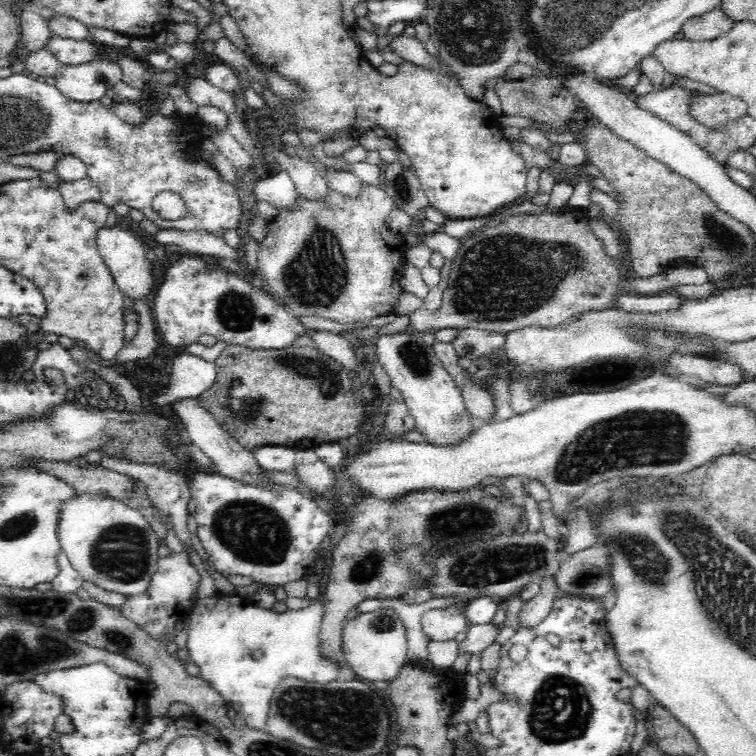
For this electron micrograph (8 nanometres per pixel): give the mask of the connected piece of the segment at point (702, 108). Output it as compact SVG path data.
M724 92L716 94L698 94L692 102L690 115L710 128L722 128L730 119L747 113L746 101Z

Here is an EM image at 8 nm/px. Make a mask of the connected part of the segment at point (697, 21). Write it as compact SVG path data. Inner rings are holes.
M720 7L711 9L703 16L696 16L687 20L682 27L686 39L691 41L714 40L725 35L732 27L730 20Z

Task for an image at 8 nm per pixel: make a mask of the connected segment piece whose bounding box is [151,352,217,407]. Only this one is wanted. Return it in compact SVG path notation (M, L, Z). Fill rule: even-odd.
M181 353L172 362L168 392L163 396L152 398L151 402L156 403L156 407L163 407L166 403L176 400L197 398L200 393L211 387L216 375L214 362L191 353Z

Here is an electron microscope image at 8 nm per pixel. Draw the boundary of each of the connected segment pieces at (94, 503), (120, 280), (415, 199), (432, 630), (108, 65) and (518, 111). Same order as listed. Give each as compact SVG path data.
M76 493L61 504L57 531L61 550L67 554L74 570L84 580L108 592L139 595L146 590L158 568L160 545L156 532L140 511L114 497Z
M104 226L97 233L97 249L125 297L133 300L146 300L152 294L151 288L154 288L152 270L154 266L148 261L143 243L134 233L122 230L119 227L108 228Z
M398 161L382 164L380 169L384 179L383 190L394 201L394 207L406 212L415 225L419 224L430 205L415 171L402 167Z
M452 606L443 609L428 608L422 616L422 630L424 636L436 642L452 640L458 632L466 632L469 622L463 608Z
M99 59L76 66L59 63L55 78L66 98L89 103L100 101L108 89L123 80L123 74L118 60Z
M532 60L512 64L503 76L492 80L490 85L499 96L503 115L529 118L549 128L563 126L579 102L560 80L542 74Z

